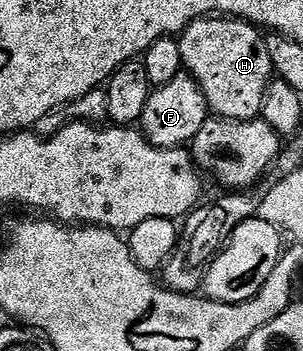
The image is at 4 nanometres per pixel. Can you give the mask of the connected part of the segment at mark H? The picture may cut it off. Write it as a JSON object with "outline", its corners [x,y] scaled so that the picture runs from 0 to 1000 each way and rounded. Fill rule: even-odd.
{"outline":[[[677,51],[644,57],[587,105],[601,142],[604,202],[647,228],[686,293],[690,322],[733,342],[838,342],[868,322],[884,242],[904,202],[881,140],[878,103],[845,71],[776,51]]]}

